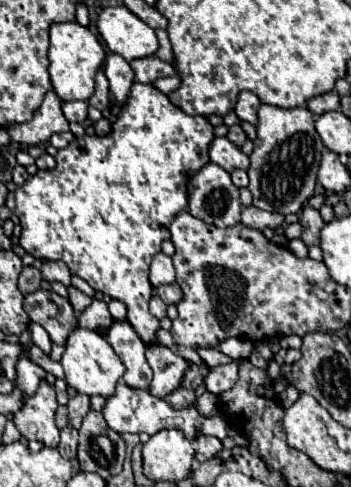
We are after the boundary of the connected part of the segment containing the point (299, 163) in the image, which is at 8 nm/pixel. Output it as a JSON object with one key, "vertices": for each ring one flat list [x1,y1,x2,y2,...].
{"vertices":[[273,105,259,107,257,139,253,141,255,149,251,153,249,173,249,191,253,195,253,207,269,213,297,213,315,193,317,169,321,163,323,141,315,131,315,121,311,111,305,107,279,109]]}

